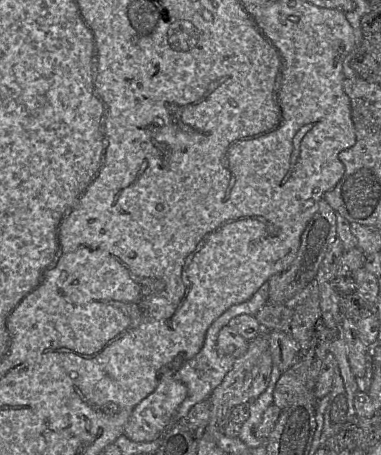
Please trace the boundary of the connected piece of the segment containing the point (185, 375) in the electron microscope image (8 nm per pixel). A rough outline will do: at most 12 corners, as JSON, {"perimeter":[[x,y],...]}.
{"perimeter":[[266,281],[208,328],[200,351],[173,376],[187,387],[175,420],[208,399],[237,359],[218,352],[219,331],[268,302]]}

